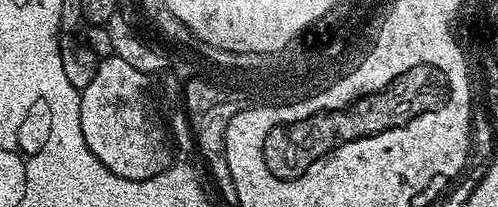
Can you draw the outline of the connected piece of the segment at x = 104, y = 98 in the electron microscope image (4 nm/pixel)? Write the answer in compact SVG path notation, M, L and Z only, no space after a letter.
M117 54L111 59L104 59L97 69L97 77L89 81L89 85L80 94L79 104L81 105L81 131L85 133L85 141L105 165L117 177L128 179L129 181L141 181L142 179L152 179L160 175L172 166L171 147L167 144L167 135L163 132L163 127L159 124L159 119L155 116L155 107L151 104L151 87L149 76L141 69L133 69L129 61L121 61Z

